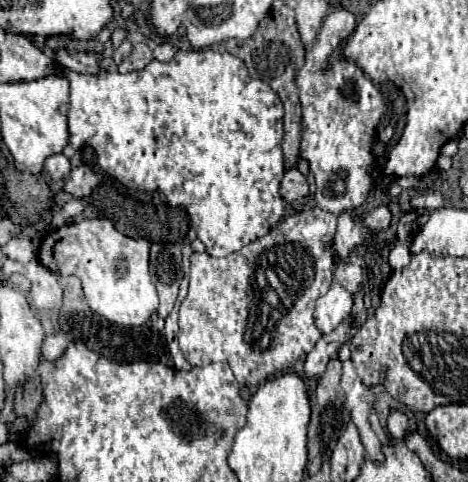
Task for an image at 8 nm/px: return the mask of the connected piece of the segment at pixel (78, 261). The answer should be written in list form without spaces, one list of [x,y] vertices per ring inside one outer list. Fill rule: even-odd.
[[[103,217],[83,219],[79,223],[65,225],[49,233],[39,247],[39,263],[49,271],[53,271],[55,275],[77,275],[83,281],[85,301],[89,303],[89,307],[111,323],[117,323],[123,327],[143,325],[151,317],[151,313],[157,311],[157,305],[159,305],[157,290],[149,277],[149,241],[131,239],[119,233],[109,219]]]

